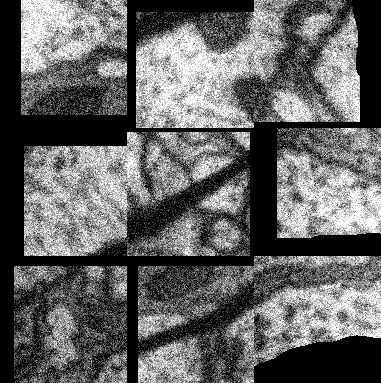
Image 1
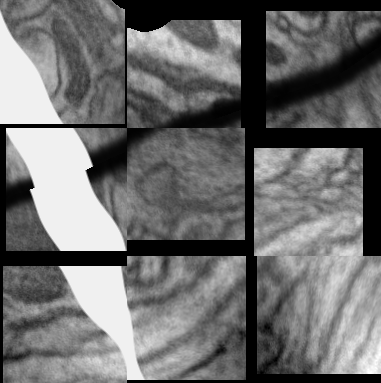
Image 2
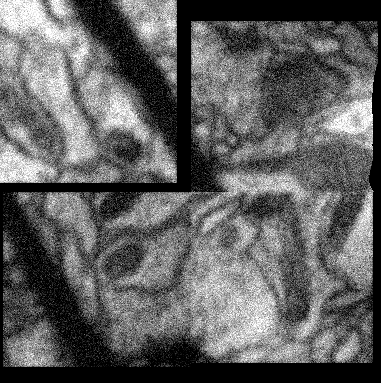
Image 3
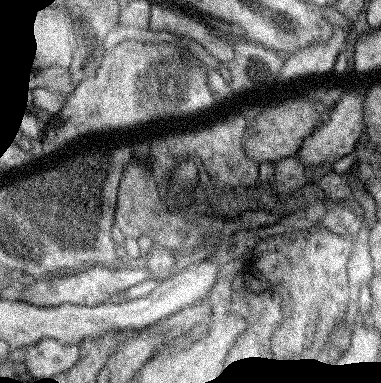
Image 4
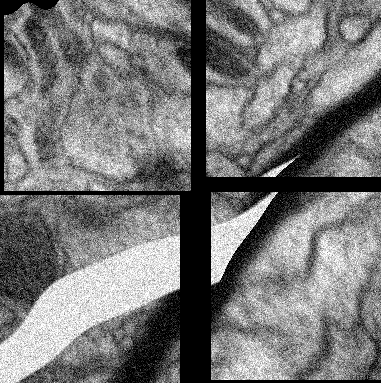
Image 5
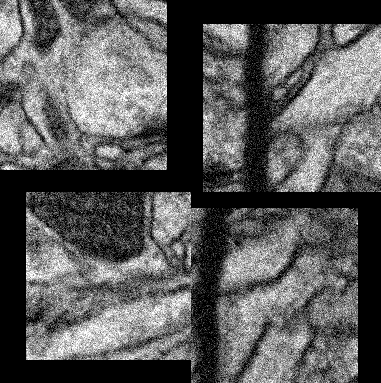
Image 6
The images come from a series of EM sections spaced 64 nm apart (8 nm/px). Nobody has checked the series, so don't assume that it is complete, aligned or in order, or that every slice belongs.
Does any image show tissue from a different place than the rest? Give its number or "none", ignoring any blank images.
1

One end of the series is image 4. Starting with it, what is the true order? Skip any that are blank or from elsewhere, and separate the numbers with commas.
4, 2, 6, 5, 3

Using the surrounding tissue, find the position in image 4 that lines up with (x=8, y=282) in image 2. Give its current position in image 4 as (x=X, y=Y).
(x=44, y=221)

